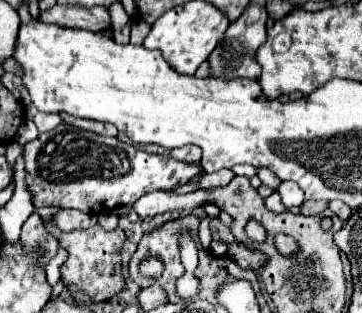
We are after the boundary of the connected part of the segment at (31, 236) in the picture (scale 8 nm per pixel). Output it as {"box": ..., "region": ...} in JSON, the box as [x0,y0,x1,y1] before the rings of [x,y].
{"box":[21,211,59,267],"region":[[[37,211],[23,223],[21,243],[23,243],[23,247],[25,247],[31,255],[37,253],[37,251],[35,251],[37,245],[41,245],[41,247],[45,249],[43,259],[41,259],[41,265],[43,265],[43,267],[47,265],[47,261],[51,261],[51,257],[57,253],[57,247],[59,247],[59,243],[55,241],[55,237],[51,237],[51,233],[45,231],[45,225],[43,225],[43,221],[41,221],[41,217],[39,217]]]}

